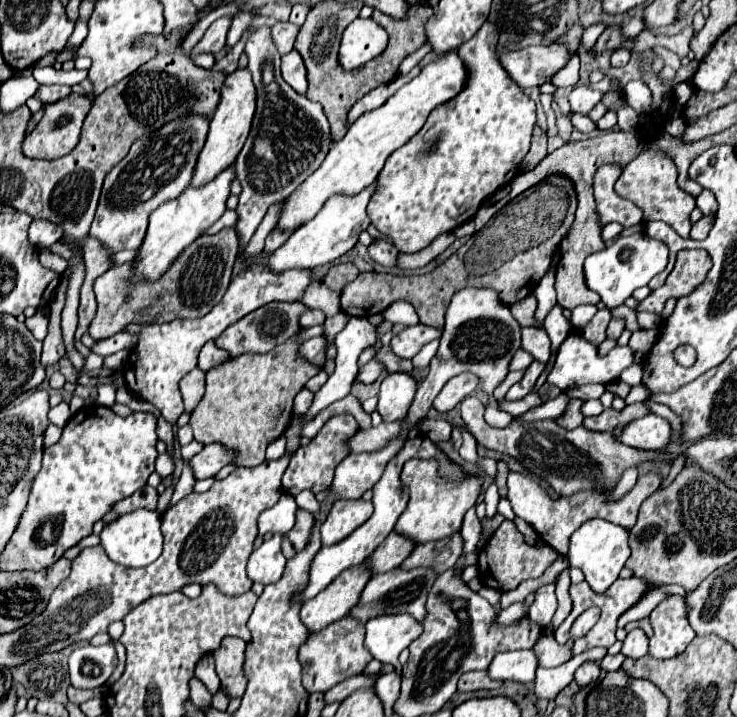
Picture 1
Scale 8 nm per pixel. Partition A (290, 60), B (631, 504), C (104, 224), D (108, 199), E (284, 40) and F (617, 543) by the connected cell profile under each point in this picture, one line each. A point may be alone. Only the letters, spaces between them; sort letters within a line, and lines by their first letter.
A
B
C D
E
F

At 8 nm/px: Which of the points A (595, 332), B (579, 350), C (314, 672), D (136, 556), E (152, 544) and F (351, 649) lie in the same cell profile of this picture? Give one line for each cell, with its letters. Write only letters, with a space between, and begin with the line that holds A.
A
B
C F
D E

